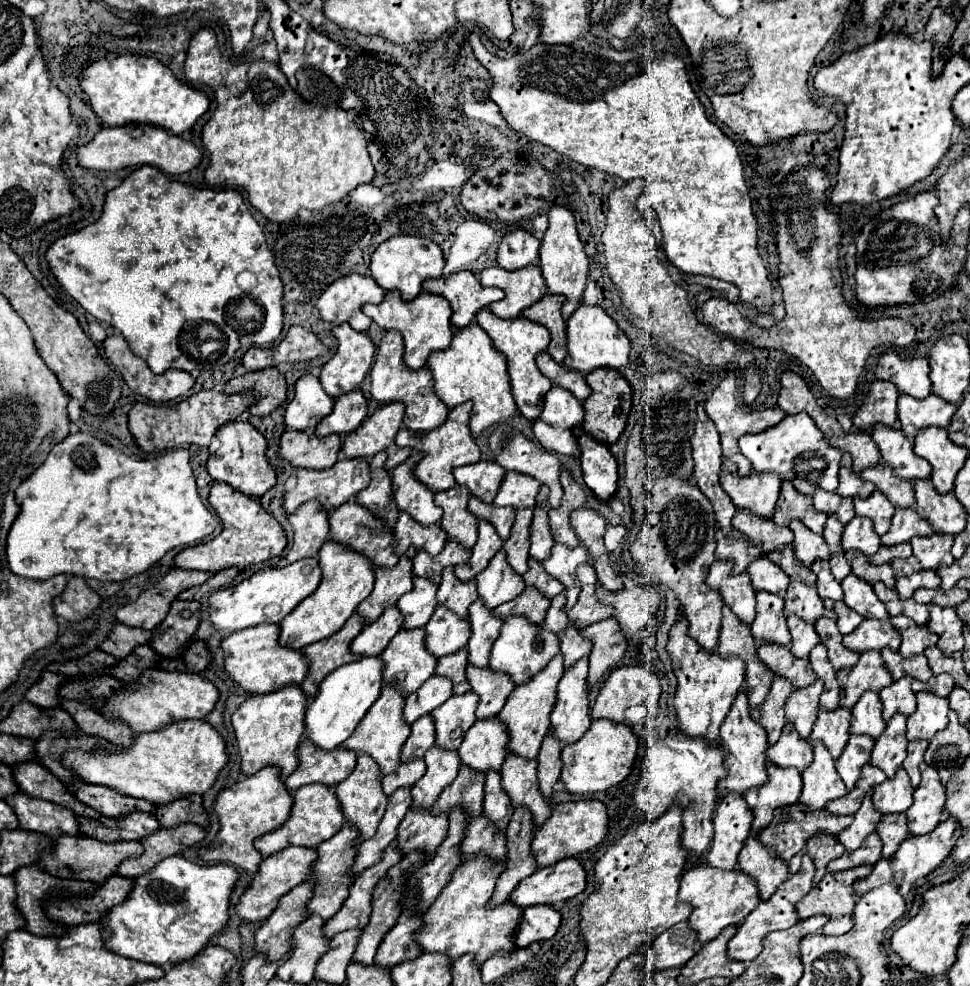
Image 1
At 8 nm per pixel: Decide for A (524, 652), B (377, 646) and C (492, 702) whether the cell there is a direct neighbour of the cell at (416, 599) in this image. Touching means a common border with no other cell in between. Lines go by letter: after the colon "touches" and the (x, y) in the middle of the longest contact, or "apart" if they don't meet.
A: apart
B: touches (401, 614)
C: apart

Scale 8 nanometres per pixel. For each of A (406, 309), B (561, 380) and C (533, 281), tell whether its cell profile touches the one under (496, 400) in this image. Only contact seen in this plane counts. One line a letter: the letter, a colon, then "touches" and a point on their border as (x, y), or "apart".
A: touches (440, 350)
B: apart
C: apart

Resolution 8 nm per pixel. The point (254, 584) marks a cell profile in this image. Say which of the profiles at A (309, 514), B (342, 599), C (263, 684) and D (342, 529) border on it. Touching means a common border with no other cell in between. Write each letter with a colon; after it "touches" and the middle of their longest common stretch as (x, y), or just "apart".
A: touches (305, 557)
B: touches (307, 595)
C: touches (251, 627)
D: apart

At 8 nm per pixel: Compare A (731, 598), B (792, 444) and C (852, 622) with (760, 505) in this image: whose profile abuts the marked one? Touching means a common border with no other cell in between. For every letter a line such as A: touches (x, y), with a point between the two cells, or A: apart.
A: apart
B: touches (769, 471)
C: apart

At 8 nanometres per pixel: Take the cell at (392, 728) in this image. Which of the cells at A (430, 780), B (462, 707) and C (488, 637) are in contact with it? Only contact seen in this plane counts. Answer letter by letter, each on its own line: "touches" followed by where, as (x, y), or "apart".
A: apart
B: apart
C: apart

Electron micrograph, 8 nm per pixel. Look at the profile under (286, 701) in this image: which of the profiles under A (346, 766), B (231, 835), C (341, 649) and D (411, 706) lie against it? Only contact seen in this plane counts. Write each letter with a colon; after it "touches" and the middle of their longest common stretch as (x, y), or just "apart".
A: touches (297, 758)
B: touches (265, 767)
C: touches (304, 692)
D: apart

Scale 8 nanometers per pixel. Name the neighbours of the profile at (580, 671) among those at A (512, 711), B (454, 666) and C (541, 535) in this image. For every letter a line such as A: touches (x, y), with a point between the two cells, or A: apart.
A: touches (555, 701)
B: apart
C: apart

